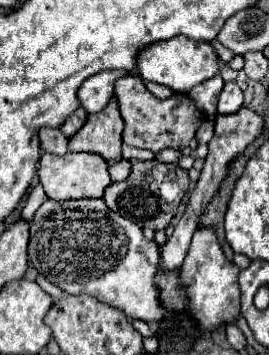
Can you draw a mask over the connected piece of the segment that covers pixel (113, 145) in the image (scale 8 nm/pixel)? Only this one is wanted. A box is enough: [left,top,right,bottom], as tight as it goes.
[69,101,123,163]

